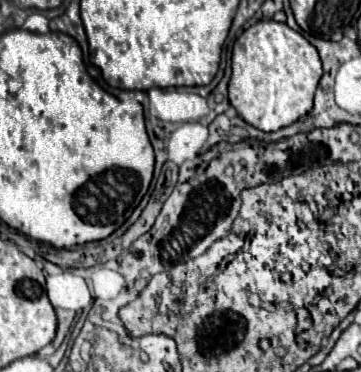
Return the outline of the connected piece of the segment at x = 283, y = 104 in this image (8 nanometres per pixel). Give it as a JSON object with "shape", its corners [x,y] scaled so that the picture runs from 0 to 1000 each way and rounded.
{"shape":[[[759,54],[681,75],[643,129],[643,210],[632,263],[654,301],[704,344],[759,355],[803,339],[864,296],[870,247],[892,210],[881,134],[820,81]]]}

